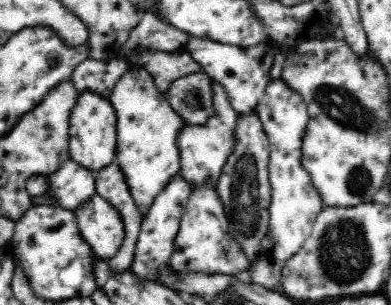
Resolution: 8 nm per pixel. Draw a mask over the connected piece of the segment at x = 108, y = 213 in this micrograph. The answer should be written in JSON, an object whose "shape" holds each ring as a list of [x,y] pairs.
{"shape":[[[99,194],[75,209],[83,237],[101,259],[115,257],[125,237],[125,222],[117,208]]]}

